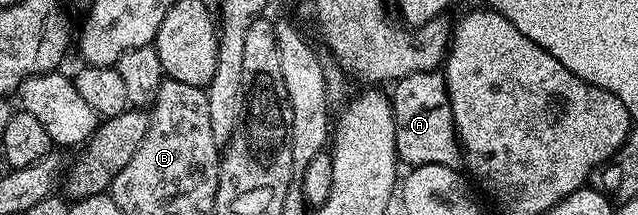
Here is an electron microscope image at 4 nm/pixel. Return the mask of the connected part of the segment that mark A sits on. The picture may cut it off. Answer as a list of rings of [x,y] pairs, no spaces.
[[[438,70],[433,71],[418,71],[413,73],[409,77],[398,80],[394,84],[395,92],[390,92],[389,98],[391,101],[391,108],[395,114],[395,154],[408,168],[420,167],[421,165],[445,165],[446,167],[454,167],[456,169],[464,166],[463,161],[463,148],[459,145],[459,134],[455,132],[455,122],[453,121],[453,109],[451,108],[451,102],[447,96],[447,80],[443,78],[442,74]]]

